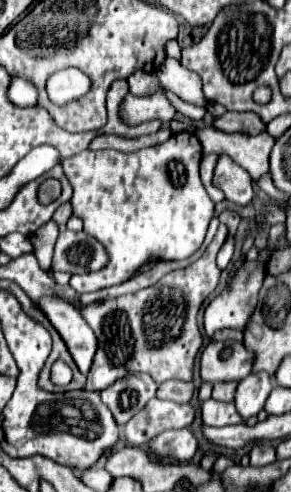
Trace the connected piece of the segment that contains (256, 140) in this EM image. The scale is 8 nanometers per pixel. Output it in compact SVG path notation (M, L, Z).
M198 129L196 137L202 143L204 153L226 153L238 165L242 165L254 181L270 171L270 151L274 137L268 133L246 135L246 133L224 133L216 129Z

